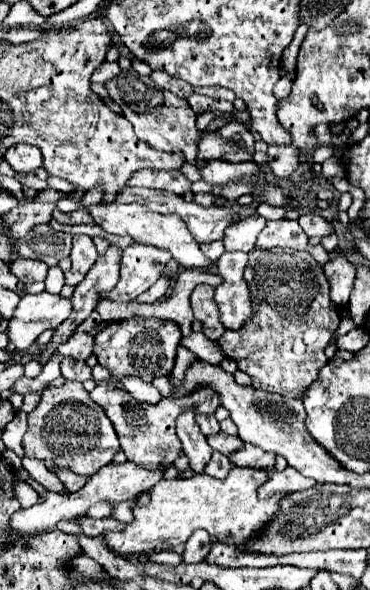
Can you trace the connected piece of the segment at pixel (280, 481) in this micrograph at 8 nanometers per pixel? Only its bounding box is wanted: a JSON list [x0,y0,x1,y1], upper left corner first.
[259,467,315,499]

